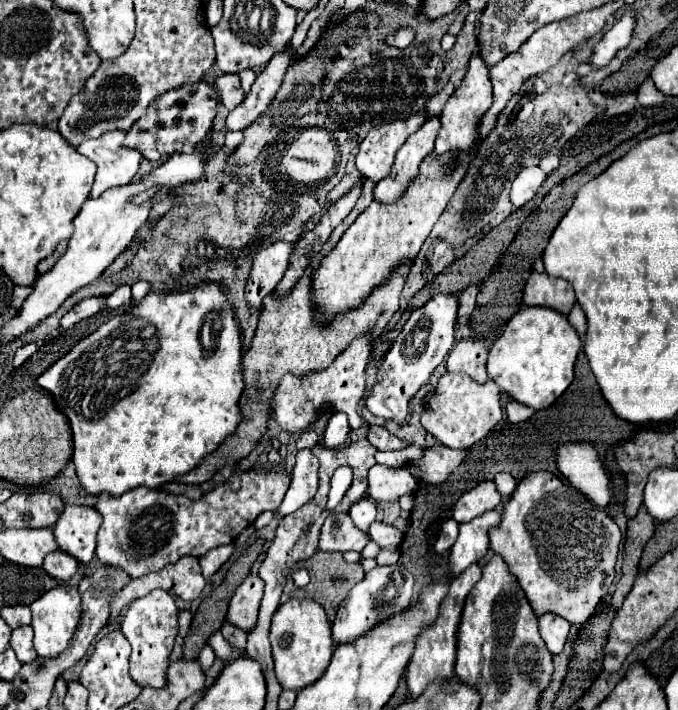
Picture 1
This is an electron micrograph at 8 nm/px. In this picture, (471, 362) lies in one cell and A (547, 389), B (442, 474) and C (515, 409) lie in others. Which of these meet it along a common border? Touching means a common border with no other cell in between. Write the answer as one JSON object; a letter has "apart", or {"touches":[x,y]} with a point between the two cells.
{"A":{"touches":[486,362]},"B":"apart","C":"apart"}

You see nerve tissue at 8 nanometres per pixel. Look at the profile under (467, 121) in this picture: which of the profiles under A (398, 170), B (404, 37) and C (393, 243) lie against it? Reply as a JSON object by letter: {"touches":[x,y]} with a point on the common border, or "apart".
{"A":{"touches":[436,134]},"B":"apart","C":{"touches":[450,152]}}

